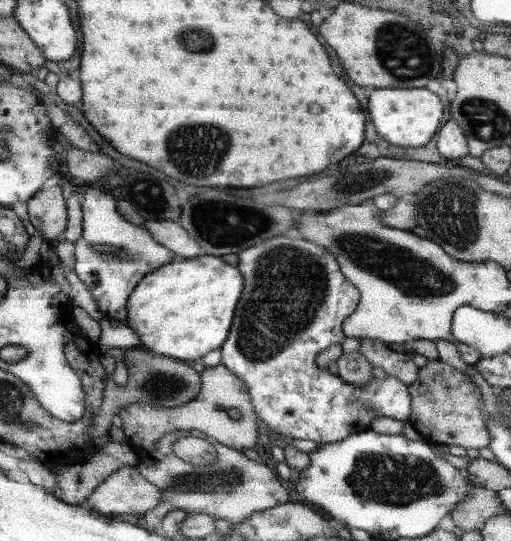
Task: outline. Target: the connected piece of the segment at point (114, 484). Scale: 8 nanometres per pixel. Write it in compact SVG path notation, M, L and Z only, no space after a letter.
M122 466L90 497L95 510L104 515L142 515L158 506L162 492L146 480L135 466Z

